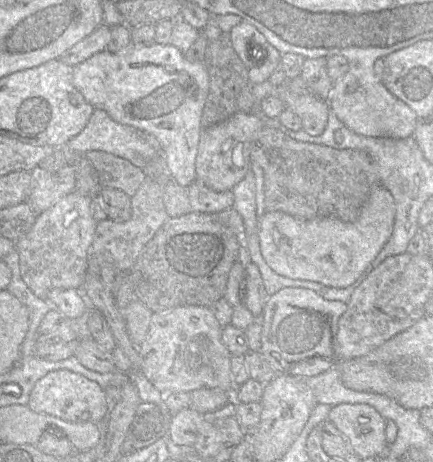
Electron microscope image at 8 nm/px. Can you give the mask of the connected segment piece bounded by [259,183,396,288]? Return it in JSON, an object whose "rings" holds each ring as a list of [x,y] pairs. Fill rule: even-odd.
{"rings":[[[378,183],[370,192],[355,221],[345,222],[336,217],[302,220],[280,211],[266,211],[259,222],[259,244],[262,257],[277,274],[321,283],[328,287],[345,288],[352,285],[389,240],[394,226],[395,201],[390,191]]]}

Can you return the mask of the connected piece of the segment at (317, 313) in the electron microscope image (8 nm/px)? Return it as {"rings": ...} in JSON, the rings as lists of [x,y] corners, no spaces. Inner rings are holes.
{"rings":[[[286,287],[268,297],[263,311],[261,353],[278,374],[314,377],[338,367],[338,321],[347,303],[327,300],[314,290]]]}

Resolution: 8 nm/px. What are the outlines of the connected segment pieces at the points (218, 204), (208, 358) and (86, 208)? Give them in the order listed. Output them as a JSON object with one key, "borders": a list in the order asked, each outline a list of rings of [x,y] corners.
{"borders":[[[[198,179],[187,187],[188,197],[192,211],[203,213],[219,213],[234,203],[232,190],[214,191],[205,186]]],[[[183,306],[163,313],[153,313],[148,334],[139,346],[142,373],[163,394],[219,388],[234,395],[230,368],[232,355],[222,342],[222,329],[212,309],[208,307]]],[[[76,190],[71,192],[70,194],[64,196],[60,200],[58,200],[52,207],[45,210],[41,214],[37,215],[36,222],[30,229],[30,231],[21,237],[19,240],[15,242],[16,250],[19,254],[19,264],[20,264],[20,271],[23,281],[29,287],[29,289],[39,298],[47,300],[48,293],[53,289],[79,289],[82,291],[82,287],[84,281],[86,279],[87,271],[88,271],[88,262],[90,257],[90,250],[92,241],[94,238],[94,233],[97,225],[97,221],[93,218],[90,210],[90,205],[93,199],[97,198],[89,198],[78,193]]]]}

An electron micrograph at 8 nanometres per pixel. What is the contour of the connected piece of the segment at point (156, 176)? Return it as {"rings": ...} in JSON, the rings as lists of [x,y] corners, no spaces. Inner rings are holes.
{"rings":[[[95,109],[85,128],[63,147],[79,154],[89,151],[104,151],[127,159],[163,186],[171,180],[164,155],[146,141],[144,133],[133,126],[116,122],[102,109]]]}

